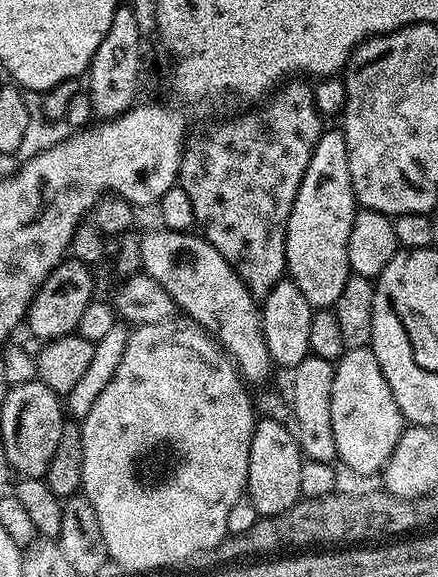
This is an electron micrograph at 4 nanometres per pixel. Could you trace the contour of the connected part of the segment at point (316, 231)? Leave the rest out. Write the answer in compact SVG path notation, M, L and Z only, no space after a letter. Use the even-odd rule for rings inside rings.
M341 129L323 130L300 181L286 230L286 270L315 309L333 308L351 277L348 233L352 233L355 210L346 134Z

